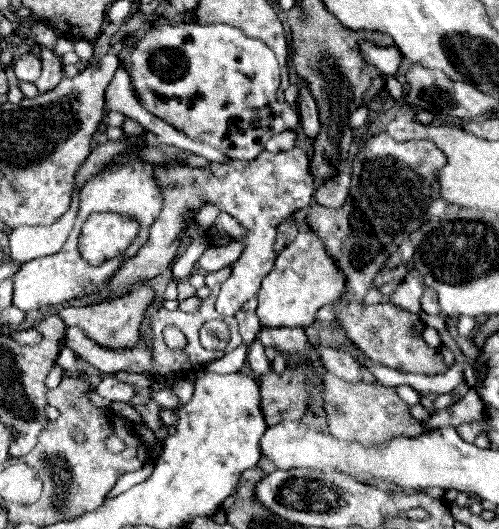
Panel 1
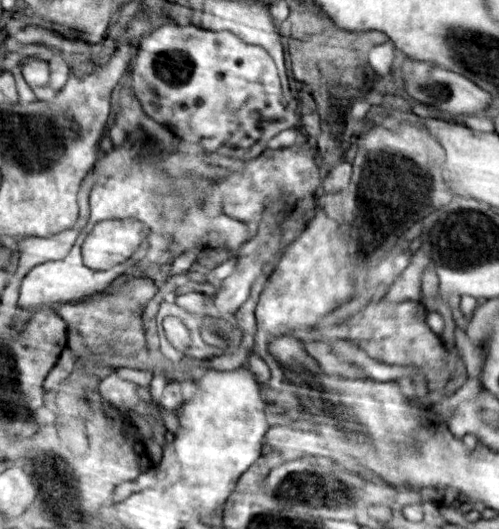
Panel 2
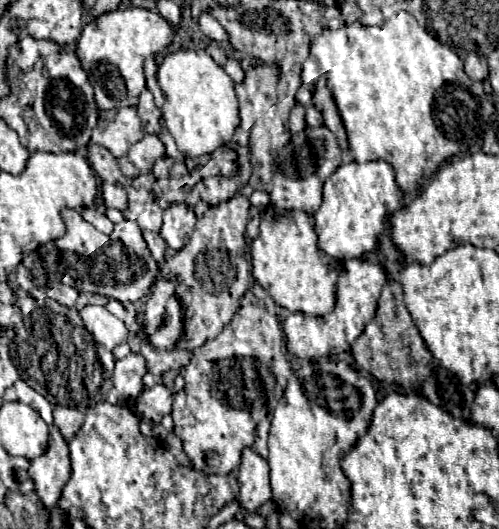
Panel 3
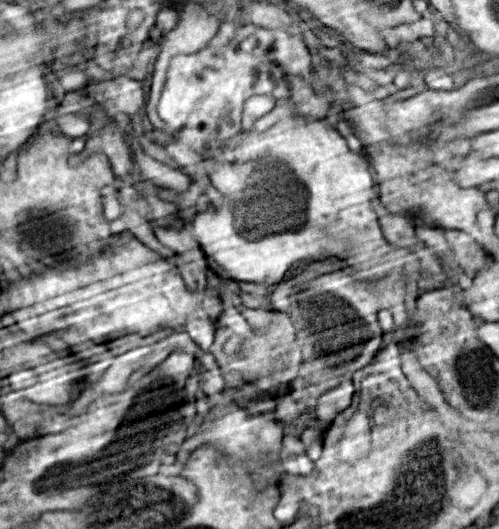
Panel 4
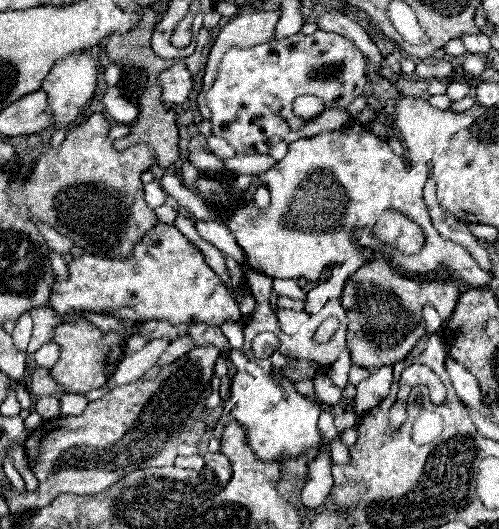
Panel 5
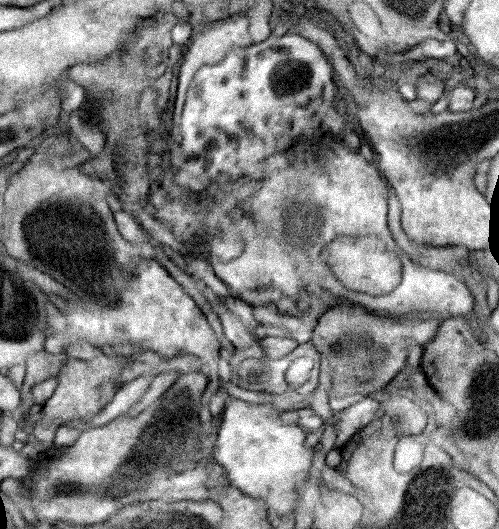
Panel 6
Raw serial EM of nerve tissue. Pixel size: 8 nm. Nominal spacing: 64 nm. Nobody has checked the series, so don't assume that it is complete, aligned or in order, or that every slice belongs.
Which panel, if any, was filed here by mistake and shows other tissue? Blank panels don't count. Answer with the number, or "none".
3

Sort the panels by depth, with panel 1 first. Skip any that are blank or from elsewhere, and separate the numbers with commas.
1, 2, 6, 5, 4

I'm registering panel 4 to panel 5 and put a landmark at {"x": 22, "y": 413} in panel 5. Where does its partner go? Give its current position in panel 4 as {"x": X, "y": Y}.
{"x": 0, "y": 437}

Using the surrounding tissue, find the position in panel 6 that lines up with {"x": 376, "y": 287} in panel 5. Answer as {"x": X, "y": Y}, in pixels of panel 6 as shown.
{"x": 346, "y": 328}

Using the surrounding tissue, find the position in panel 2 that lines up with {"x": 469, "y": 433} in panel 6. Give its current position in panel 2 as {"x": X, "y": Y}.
{"x": 12, "y": 414}

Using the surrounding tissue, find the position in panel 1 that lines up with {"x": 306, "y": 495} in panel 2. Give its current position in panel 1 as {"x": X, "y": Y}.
{"x": 308, "y": 502}

